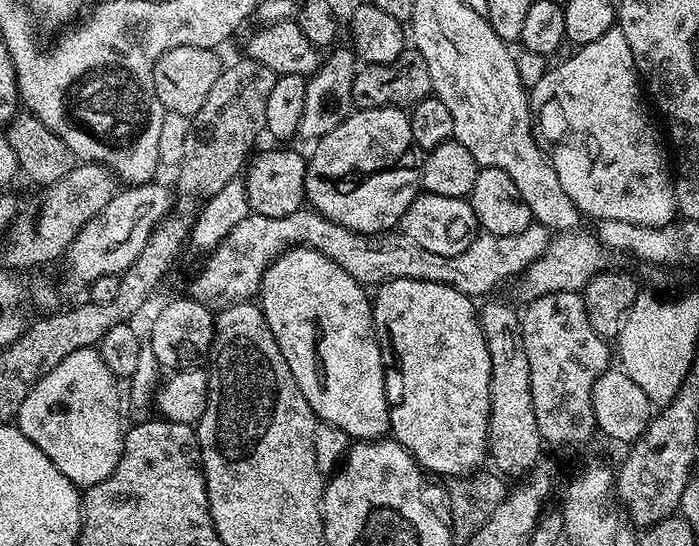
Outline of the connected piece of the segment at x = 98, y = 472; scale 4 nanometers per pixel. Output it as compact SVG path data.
M95 347L74 350L37 380L17 410L14 423L72 484L81 490L89 488L107 478L124 453L119 386L117 376Z

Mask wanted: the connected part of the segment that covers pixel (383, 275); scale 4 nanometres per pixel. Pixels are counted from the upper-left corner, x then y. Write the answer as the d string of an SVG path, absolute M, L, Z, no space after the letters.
M301 206L296 212L286 217L272 218L249 214L245 220L238 222L238 226L234 226L234 230L230 230L230 234L226 234L221 244L207 253L205 260L208 261L205 262L200 277L193 282L191 295L201 302L213 302L212 300L218 299L219 296L225 296L225 301L228 302L255 297L264 283L264 272L281 252L286 252L293 246L307 246L326 254L326 258L342 266L342 270L346 270L350 278L354 278L359 284L365 286L379 286L388 280L410 278L422 282L445 284L458 290L464 296L478 298L478 295L486 291L491 284L500 284L503 280L510 279L511 276L516 278L524 273L548 248L549 239L549 229L545 228L543 224L533 222L526 230L513 236L477 235L470 246L462 250L462 254L447 256L446 254L433 254L423 246L418 246L418 242L414 242L414 238L410 238L403 230L393 230L378 236L361 236L355 232L347 232L345 228L332 224L308 206Z

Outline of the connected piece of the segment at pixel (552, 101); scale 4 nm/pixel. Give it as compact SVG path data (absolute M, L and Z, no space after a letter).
M619 26L606 30L606 34L594 42L579 45L569 60L549 67L548 73L534 86L534 96L535 92L540 99L540 109L537 107L534 112L539 139L546 145L546 155L558 174L562 190L570 194L570 202L574 202L585 217L593 216L597 222L621 220L644 228L665 228L677 219L670 156L664 153L665 141L661 129L659 132L652 121L653 113L644 109L640 73L636 70L630 42L626 42L626 34L622 34Z

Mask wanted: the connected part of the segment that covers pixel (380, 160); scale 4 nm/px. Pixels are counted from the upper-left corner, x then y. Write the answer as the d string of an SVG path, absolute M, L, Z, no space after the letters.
M400 106L353 111L338 126L334 126L334 130L319 137L311 148L312 153L306 156L305 180L318 178L338 196L358 190L374 176L386 172L412 172L418 167L417 161L412 160L414 145L408 112Z

